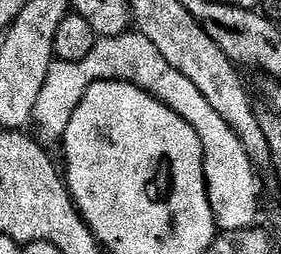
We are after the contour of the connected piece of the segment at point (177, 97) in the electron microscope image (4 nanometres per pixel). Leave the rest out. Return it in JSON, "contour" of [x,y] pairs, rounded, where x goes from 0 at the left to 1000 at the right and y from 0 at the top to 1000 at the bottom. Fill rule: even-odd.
{"contour":[[[452,122],[420,146],[338,157],[324,209],[295,240],[196,236],[171,280],[171,311],[157,311],[157,358],[142,358],[142,382],[128,398],[117,480],[171,535],[214,547],[235,524],[253,457],[313,343],[335,323],[381,311],[459,319],[466,335],[541,358],[566,398],[580,398],[683,496],[719,583],[719,673],[733,693],[733,764],[747,787],[762,878],[790,917],[883,902],[915,874],[904,866],[918,854],[918,697],[904,685],[904,638],[879,614],[833,508],[811,500],[811,484],[797,484],[754,406],[740,406],[740,390],[712,374],[698,327],[609,264],[509,130]]]}

